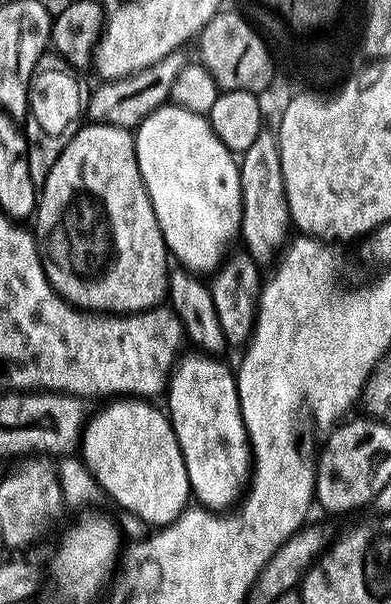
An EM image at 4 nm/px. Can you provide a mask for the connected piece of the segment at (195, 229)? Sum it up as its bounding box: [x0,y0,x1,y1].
[134,102,242,274]

